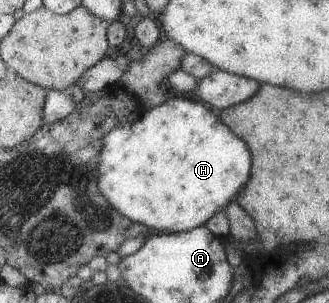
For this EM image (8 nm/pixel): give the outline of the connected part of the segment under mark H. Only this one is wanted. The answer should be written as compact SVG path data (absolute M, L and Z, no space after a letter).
M172 97L160 106L146 109L146 112L136 122L118 126L104 138L104 148L100 154L100 164L98 164L98 178L102 194L108 198L108 202L112 202L112 206L116 210L120 210L120 214L124 214L136 223L148 226L156 233L183 233L205 225L210 218L214 218L216 214L223 211L232 202L232 198L242 190L242 186L246 186L246 182L250 178L250 168L252 168L252 156L250 156L246 142L242 138L238 138L232 132L231 127L222 122L220 116L213 115L212 110L206 108L202 101Z

